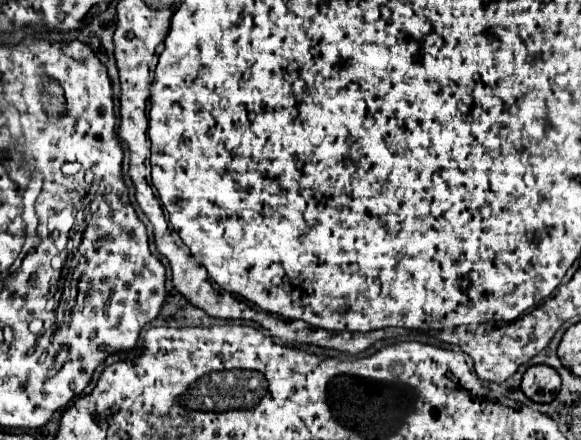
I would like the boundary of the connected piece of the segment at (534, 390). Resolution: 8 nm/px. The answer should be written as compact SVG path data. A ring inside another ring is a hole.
M546 364L530 366L522 378L522 392L532 402L552 402L560 392L560 376Z

